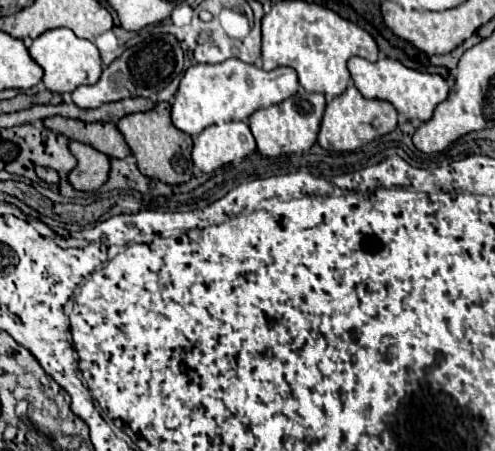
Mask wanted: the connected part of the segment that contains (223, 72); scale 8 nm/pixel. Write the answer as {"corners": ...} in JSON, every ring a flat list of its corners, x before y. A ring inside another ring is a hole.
{"corners":[[229,58,221,64,197,64,191,66,175,94,171,118,173,124,191,134,201,134,207,126,229,122,229,120,247,120,255,110,269,108,293,96,299,90,297,72,293,68,281,66,271,72,257,68,255,64,247,64,239,58]]}

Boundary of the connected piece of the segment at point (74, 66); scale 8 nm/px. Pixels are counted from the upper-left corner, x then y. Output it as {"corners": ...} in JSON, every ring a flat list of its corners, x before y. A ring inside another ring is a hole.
{"corners":[[53,28,37,36,29,48,31,58,45,70,43,82,51,92,73,92,77,86,95,84,101,76,101,58,93,42,77,38,69,28]]}

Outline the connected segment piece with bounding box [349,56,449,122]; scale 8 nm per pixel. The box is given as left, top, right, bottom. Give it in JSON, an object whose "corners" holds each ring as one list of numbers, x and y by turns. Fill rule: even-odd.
{"corners":[[353,56,349,60,349,72,357,86,357,90,371,100,387,100,391,102,401,114,405,114,409,120,429,120,433,116,433,110,439,102,443,102,449,94,449,86,443,76,439,74,423,74,417,70,411,70,403,66,399,60,391,60,387,56,381,56,377,62,369,62,365,58]]}

